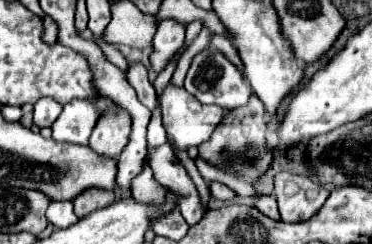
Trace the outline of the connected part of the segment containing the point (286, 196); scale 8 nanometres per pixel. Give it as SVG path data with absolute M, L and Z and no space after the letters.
M277 173L275 175L275 197L279 203L281 219L287 223L311 219L321 205L327 201L329 191L307 175Z

